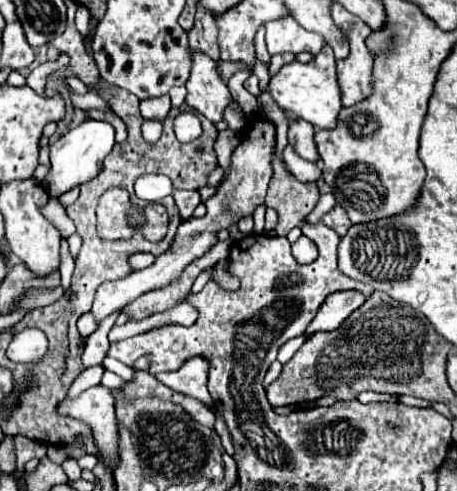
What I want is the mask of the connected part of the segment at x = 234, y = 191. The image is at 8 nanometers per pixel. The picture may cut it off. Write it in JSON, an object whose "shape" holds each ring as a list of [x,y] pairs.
{"shape":[[[255,118],[255,120],[247,120],[247,122],[249,122],[249,130],[247,130],[247,134],[243,134],[239,146],[231,154],[231,170],[229,170],[227,178],[221,180],[219,190],[207,200],[207,214],[203,218],[193,218],[193,220],[181,222],[171,248],[165,254],[157,256],[151,266],[147,266],[143,270],[133,270],[131,274],[125,276],[125,280],[103,282],[95,292],[95,300],[93,300],[93,308],[91,308],[95,322],[101,322],[103,318],[107,318],[113,312],[119,312],[123,306],[127,306],[141,294],[165,288],[167,284],[177,280],[183,274],[183,268],[187,268],[187,264],[191,264],[191,260],[197,260],[199,256],[205,256],[211,250],[211,246],[217,242],[217,232],[221,228],[229,228],[229,226],[237,224],[241,220],[241,216],[253,214],[255,206],[263,204],[267,186],[273,176],[271,160],[273,160],[277,130],[265,118]]]}

